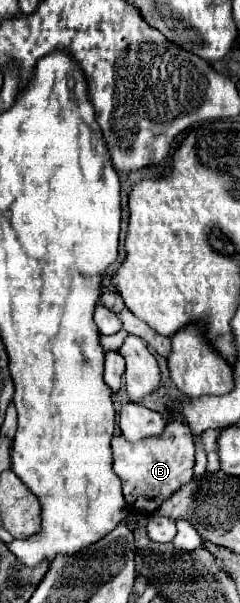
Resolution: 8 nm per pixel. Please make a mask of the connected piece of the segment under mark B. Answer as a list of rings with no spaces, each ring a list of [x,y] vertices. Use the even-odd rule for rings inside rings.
[[[169,420],[165,432],[159,438],[145,438],[139,442],[129,442],[123,436],[113,436],[113,470],[123,482],[123,494],[127,504],[135,510],[153,514],[165,498],[169,498],[181,484],[193,478],[195,466],[195,444],[193,434],[187,424],[179,420]]]

